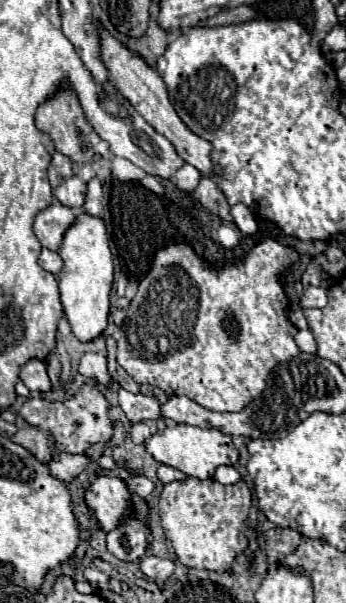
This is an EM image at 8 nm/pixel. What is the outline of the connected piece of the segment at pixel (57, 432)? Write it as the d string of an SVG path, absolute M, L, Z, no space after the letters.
M83 385L71 399L63 401L63 403L53 403L47 401L43 395L31 395L19 415L35 427L43 427L47 431L51 431L53 441L57 443L55 451L67 451L67 453L85 453L93 443L101 443L101 441L109 441L113 435L113 427L111 421L107 417L109 411L109 403L105 399L105 395L101 393L101 389L97 385Z

